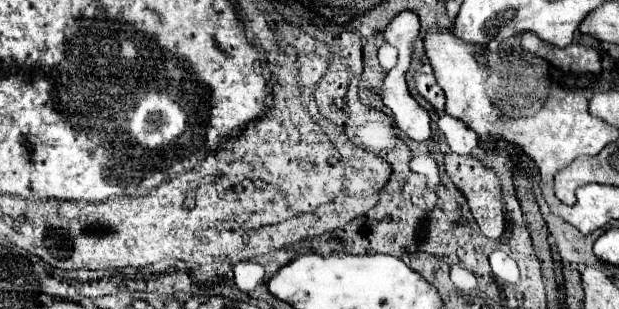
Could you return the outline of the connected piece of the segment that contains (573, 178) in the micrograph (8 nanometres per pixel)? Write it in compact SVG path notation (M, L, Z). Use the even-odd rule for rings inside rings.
M598 157L574 159L568 167L558 171L554 177L554 191L562 203L574 205L574 191L588 183L598 183Z

